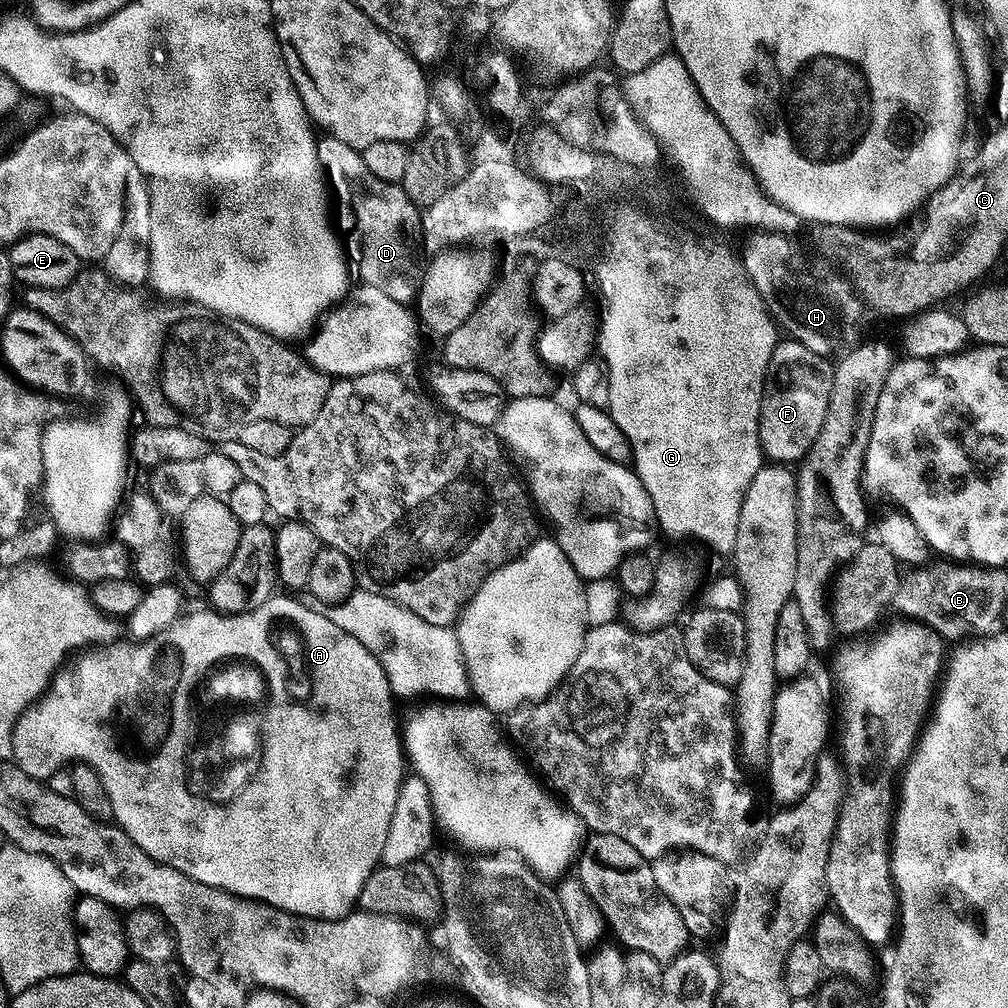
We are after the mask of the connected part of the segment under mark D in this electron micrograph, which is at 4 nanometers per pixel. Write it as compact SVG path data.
M324 134L316 140L316 157L321 168L336 183L336 188L348 199L352 207L352 229L346 236L346 256L351 267L361 277L363 283L376 286L390 298L400 304L407 305L415 301L418 295L418 268L416 272L416 246L418 250L418 225L421 213L415 204L403 192L399 183L388 183L371 175L364 165L363 155L357 149L346 146L346 142L338 142L338 138Z

